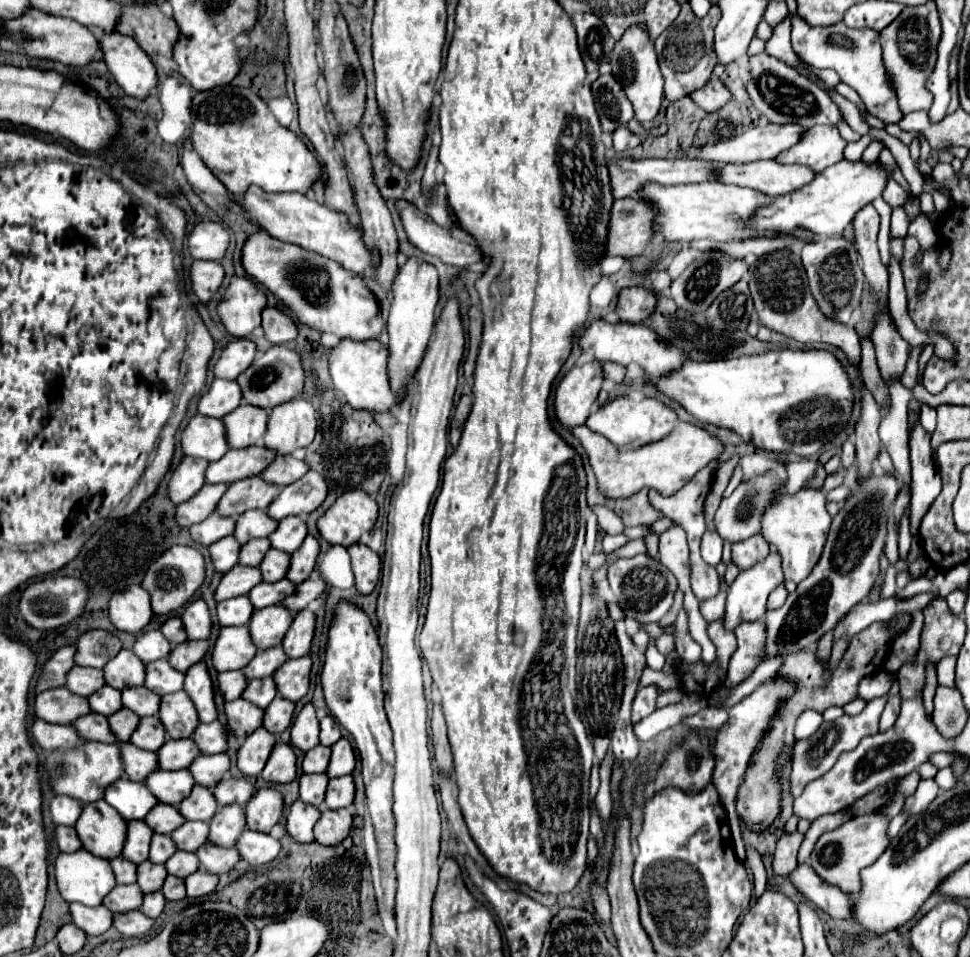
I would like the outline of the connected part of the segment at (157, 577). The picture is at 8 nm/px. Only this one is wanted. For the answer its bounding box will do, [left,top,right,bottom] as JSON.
[142,546,206,614]

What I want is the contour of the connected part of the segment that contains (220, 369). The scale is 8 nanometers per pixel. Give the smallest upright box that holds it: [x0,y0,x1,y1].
[214,338,256,380]

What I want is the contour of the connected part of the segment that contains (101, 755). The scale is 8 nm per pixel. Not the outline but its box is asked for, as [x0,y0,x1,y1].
[42,742,124,804]

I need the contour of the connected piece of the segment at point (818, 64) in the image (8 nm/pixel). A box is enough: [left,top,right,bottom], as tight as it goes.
[792,14,902,124]

